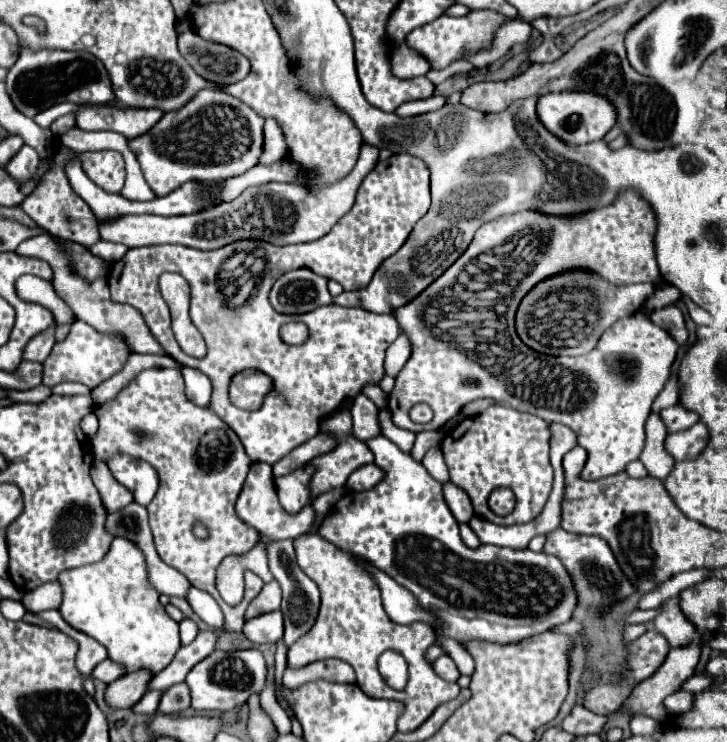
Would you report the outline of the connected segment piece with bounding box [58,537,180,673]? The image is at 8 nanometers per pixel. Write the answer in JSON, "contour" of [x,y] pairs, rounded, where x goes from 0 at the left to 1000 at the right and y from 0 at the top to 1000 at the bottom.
{"contour":[[[160,724],[146,753],[110,767],[94,767],[80,783],[85,791],[83,826],[88,837],[138,864],[154,891],[168,894],[179,907],[190,902],[215,907],[237,891],[248,864],[245,840],[217,810],[220,799],[204,783],[201,753],[187,732]]]}

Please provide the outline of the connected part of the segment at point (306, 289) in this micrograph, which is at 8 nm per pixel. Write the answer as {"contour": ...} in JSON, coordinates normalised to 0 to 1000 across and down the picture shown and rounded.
{"contour":[[[421,371],[415,379],[380,379],[371,392],[371,406],[382,422],[424,422],[457,406],[468,411],[468,398],[457,403],[446,373]]]}

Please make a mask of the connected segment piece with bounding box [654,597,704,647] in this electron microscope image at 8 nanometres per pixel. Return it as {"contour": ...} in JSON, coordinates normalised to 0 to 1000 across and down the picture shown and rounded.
{"contour":[[[922,805],[908,815],[908,826],[900,834],[900,845],[916,858],[922,872],[944,872],[944,869],[966,869],[968,861],[952,845],[952,840],[944,837],[944,832],[935,823],[933,805]]]}

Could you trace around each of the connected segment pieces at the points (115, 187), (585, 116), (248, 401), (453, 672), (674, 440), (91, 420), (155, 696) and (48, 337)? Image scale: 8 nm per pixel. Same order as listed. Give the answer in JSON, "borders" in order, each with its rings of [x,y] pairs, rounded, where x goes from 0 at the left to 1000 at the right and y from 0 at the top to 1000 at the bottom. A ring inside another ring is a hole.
{"borders":[[[[124,204],[124,206],[102,206],[113,214],[116,233],[143,257],[165,260],[171,249],[171,214],[162,204]]],[[[773,123],[743,131],[740,158],[757,179],[779,193],[798,195],[828,187],[847,168],[847,144],[842,144],[836,133],[825,133],[825,128],[814,128],[812,123]]],[[[333,500],[316,516],[316,540],[330,551],[355,551],[374,524],[374,513],[369,505],[358,500]]],[[[608,883],[605,888],[600,888],[600,891],[594,894],[594,899],[597,899],[600,910],[605,910],[605,912],[613,915],[613,918],[627,918],[627,915],[633,912],[624,891],[622,891],[616,883]]],[[[960,567],[957,573],[933,581],[930,586],[919,586],[916,592],[916,608],[930,619],[930,621],[944,621],[955,619],[974,597],[974,575]]],[[[121,557],[121,559],[110,567],[110,578],[113,578],[116,584],[121,584],[124,592],[127,592],[127,589],[132,586],[132,581],[135,581],[135,565],[132,565],[132,559]]],[[[201,931],[201,937],[187,947],[187,953],[182,953],[184,961],[215,961],[217,950],[220,950],[220,939],[223,931]]],[[[77,438],[66,441],[66,446],[50,451],[50,457],[44,457],[36,470],[33,470],[33,484],[36,487],[61,487],[69,473],[72,473],[72,465],[74,465],[74,446],[77,446]]]]}

